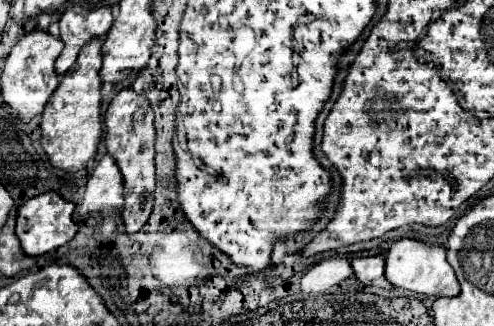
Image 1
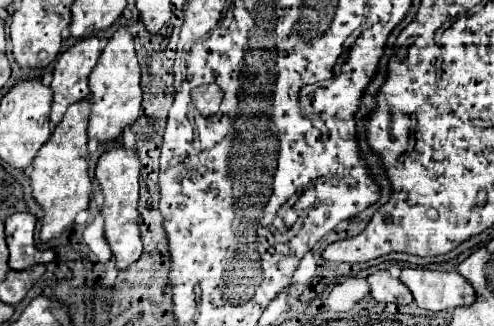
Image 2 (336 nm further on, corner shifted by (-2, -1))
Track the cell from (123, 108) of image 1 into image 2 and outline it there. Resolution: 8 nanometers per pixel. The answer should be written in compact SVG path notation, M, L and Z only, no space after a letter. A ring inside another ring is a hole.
M117 144L113 150L101 154L95 168L95 178L99 180L105 202L103 202L103 214L105 214L105 236L111 246L111 252L117 260L117 268L127 268L133 264L141 252L141 234L139 234L139 172L141 172L141 160L137 150L129 150L123 144Z

